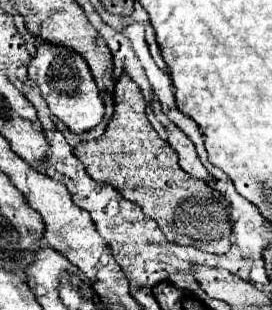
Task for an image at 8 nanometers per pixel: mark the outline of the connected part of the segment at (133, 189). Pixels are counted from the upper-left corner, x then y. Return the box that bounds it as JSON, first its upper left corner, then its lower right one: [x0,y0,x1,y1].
[73,78,231,254]

